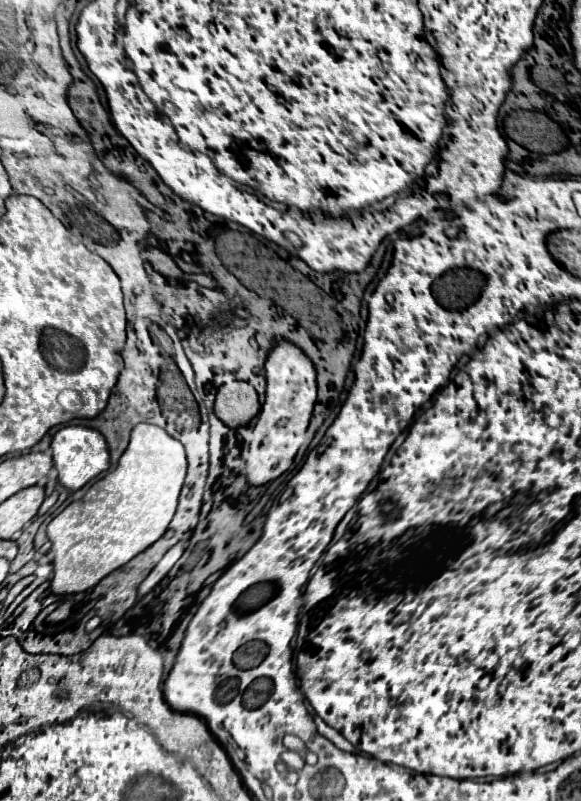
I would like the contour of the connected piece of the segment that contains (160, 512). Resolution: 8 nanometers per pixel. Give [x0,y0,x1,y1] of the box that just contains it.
[46,424,186,594]

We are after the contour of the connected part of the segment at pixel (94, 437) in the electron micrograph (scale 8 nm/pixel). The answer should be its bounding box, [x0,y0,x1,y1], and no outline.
[50,426,108,492]

